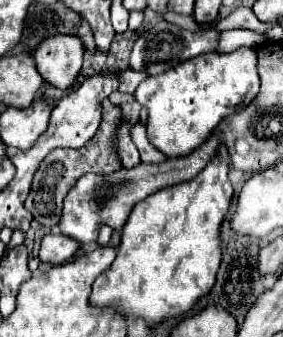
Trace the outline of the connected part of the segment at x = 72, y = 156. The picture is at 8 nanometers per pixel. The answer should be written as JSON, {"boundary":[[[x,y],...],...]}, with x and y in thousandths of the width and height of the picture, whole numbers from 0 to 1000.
{"boundary":[[[385,297],[364,303],[364,362],[343,386],[343,398],[293,433],[272,445],[187,445],[138,493],[138,504],[124,510],[117,546],[110,546],[110,570],[102,588],[88,593],[95,623],[117,635],[117,647],[166,677],[187,677],[208,665],[216,647],[216,623],[223,623],[223,593],[237,582],[237,570],[265,552],[265,540],[307,516],[307,510],[343,510],[343,516],[385,516],[428,499],[428,475],[420,457],[406,445],[406,409],[413,409],[413,380],[428,368],[428,320],[399,315]]]}

